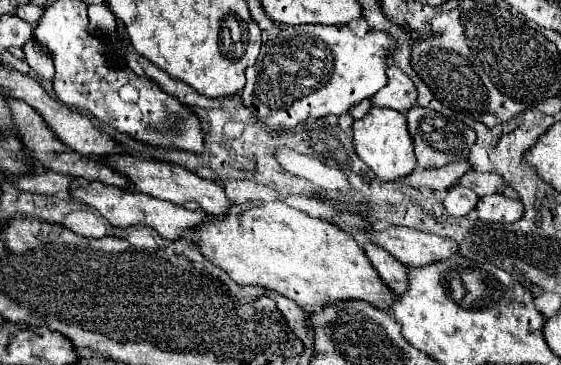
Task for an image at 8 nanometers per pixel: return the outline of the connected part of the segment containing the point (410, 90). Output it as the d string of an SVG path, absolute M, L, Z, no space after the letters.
M396 65L386 71L388 73L388 83L378 91L378 95L372 95L372 105L376 107L390 107L396 111L408 111L410 107L416 105L416 85L412 79Z

